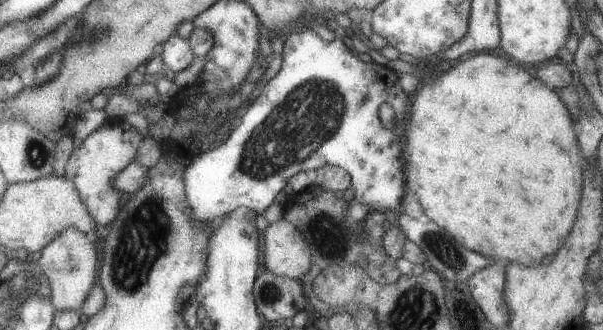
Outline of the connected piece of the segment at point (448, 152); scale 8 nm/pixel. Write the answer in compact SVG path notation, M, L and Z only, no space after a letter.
M476 52L466 57L465 61L454 62L452 68L441 73L437 79L426 79L419 88L411 94L411 113L409 125L405 129L405 137L401 141L403 161L405 161L406 191L415 193L428 220L437 223L445 229L463 247L480 253L495 262L517 263L525 267L537 267L547 263L557 255L557 251L577 221L577 212L582 198L582 177L586 161L582 156L579 137L574 135L574 120L565 103L556 90L549 89L541 79L531 76L523 67L503 59L493 53Z

